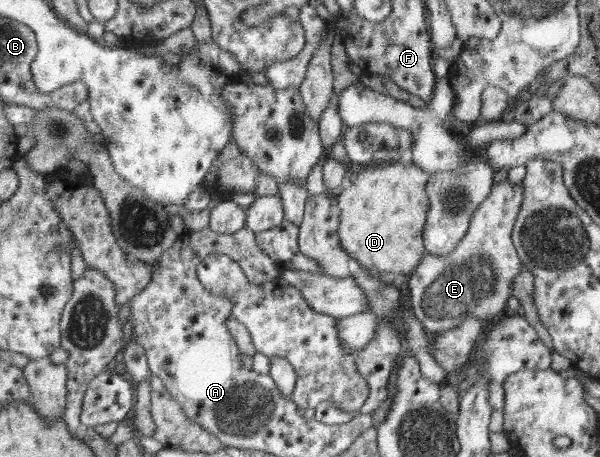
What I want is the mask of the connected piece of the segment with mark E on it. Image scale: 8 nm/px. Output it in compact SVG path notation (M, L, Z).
M508 178L505 180L499 181L493 185L492 193L482 202L482 205L479 205L478 211L475 213L475 217L470 220L470 227L466 231L464 239L460 239L458 242L458 247L448 253L446 257L441 255L436 255L426 251L424 259L420 264L416 266L416 269L409 275L406 290L407 294L411 300L411 306L413 307L416 315L420 317L420 321L424 324L424 327L430 331L432 334L438 334L444 332L448 329L454 329L458 327L463 320L468 317L480 316L480 318L487 323L489 321L496 321L502 317L505 307L508 305L508 299L513 296L513 283L517 275L521 272L521 269L525 266L521 260L521 256L517 252L513 241L513 231L515 228L515 223L517 222L523 201L525 198L525 185L512 183Z

